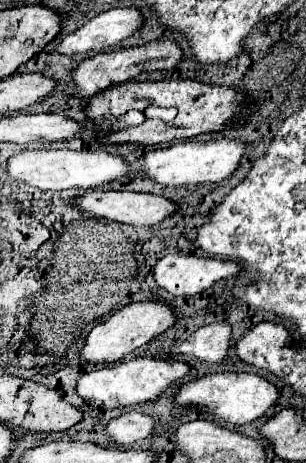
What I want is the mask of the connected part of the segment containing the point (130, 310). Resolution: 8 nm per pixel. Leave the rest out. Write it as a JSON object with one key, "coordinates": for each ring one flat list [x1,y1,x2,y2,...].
{"coordinates":[[138,301,138,303,130,303,126,307,122,307,120,311,116,311,108,321,96,325,90,335,86,337,86,345,80,353,80,357,88,363,112,363,122,359,124,355,132,353,134,349,138,349,140,345,146,345,148,341,152,341,156,335,164,333,166,329,170,329,174,325,176,317,170,309,170,305,160,303,160,301]]}

